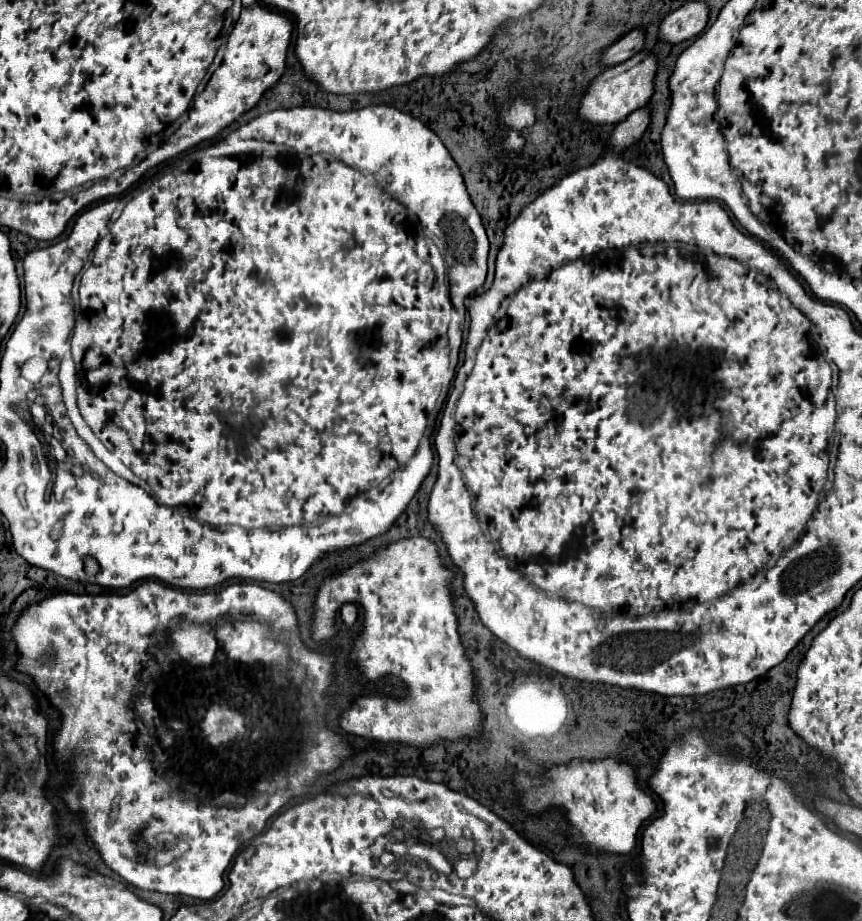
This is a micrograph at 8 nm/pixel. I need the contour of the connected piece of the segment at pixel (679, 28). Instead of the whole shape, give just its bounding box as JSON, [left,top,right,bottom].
[658,2,708,44]

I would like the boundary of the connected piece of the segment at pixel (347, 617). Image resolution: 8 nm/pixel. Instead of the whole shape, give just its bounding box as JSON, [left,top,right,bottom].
[342,604,358,626]

